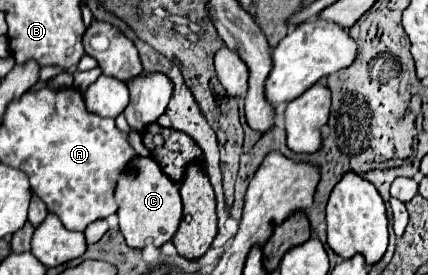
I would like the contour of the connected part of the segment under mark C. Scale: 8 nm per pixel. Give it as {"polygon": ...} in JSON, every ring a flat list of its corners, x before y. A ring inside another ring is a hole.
{"polygon":[[134,156,126,172,122,172,118,178,114,198,118,200,116,214,120,220,122,236,130,248,144,248,144,242,148,238,154,240,154,246,162,246,164,242,172,240,182,218,182,200,178,196,178,182,170,180,170,176,162,172,154,158]]}

